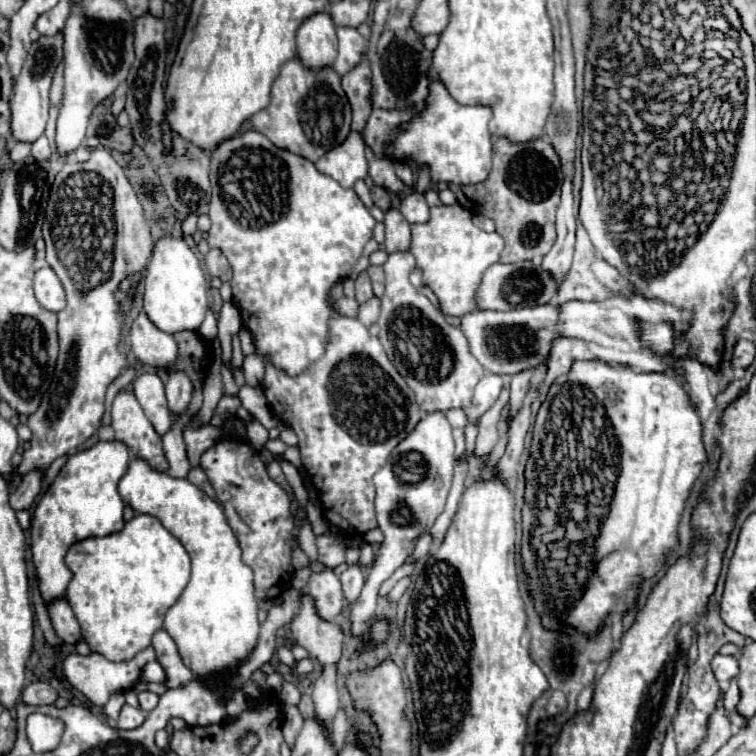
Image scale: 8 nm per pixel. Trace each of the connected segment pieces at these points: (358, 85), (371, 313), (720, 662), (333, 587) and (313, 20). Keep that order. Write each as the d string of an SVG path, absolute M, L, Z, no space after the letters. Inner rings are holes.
M367 59L341 77L341 87L345 87L345 95L353 107L353 131L361 133L371 115L371 67Z
M373 297L373 299L367 299L365 303L361 303L361 307L359 307L359 321L365 327L369 327L369 325L377 323L377 319L379 319L379 299Z
M719 653L713 657L711 667L713 667L713 673L715 673L715 677L721 685L729 683L729 679L737 677L737 673L739 673L737 659L735 657L725 657L725 655L719 655Z
M333 569L313 573L305 591L313 599L313 605L317 607L317 613L321 615L321 619L333 621L341 613L343 591L341 591L339 577L333 573Z
M317 13L299 27L297 57L305 67L333 67L337 57L337 35L327 13Z

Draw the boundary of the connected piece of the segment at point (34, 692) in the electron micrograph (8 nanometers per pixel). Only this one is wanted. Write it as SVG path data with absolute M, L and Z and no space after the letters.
M35 681L23 689L23 703L27 705L51 705L57 699L57 691L43 681Z

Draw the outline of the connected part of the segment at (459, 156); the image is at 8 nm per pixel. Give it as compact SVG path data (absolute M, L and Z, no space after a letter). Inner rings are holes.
M433 79L429 85L429 97L425 111L413 121L401 125L401 133L397 141L389 147L389 153L397 161L413 159L417 165L429 165L433 181L447 183L481 183L489 175L491 167L491 135L489 135L489 119L491 109L481 105L461 105L457 103L439 79Z

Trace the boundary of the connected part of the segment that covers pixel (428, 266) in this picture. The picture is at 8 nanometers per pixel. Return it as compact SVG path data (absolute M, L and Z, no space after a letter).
M461 205L431 207L431 219L423 225L411 225L411 253L417 259L417 269L423 275L423 285L429 287L445 317L463 317L477 309L477 287L485 269L499 261L503 239L497 231L487 233L471 221L471 213Z

